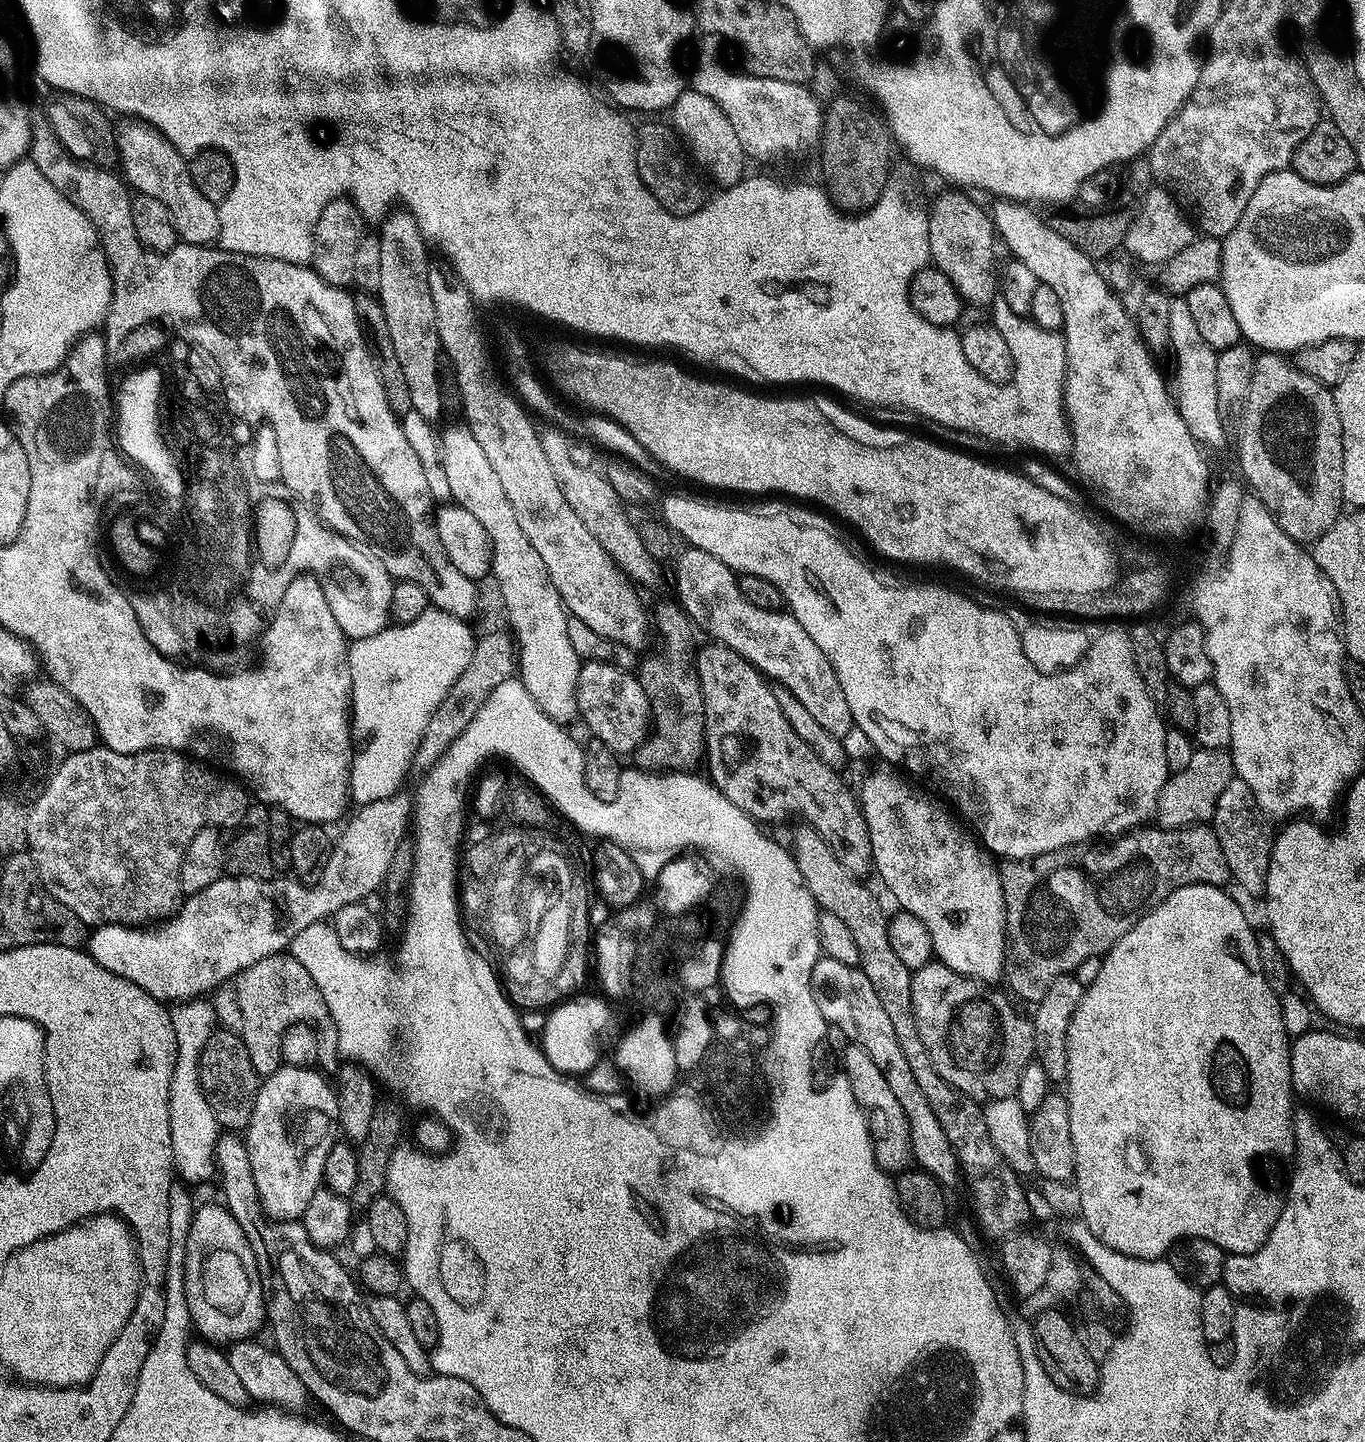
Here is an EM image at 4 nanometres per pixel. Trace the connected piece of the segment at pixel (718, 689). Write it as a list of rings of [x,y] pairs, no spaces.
[[[707,642],[695,649],[694,663],[696,677],[704,699],[704,754],[708,764],[707,779],[734,806],[741,808],[747,816],[757,822],[764,822],[768,812],[772,816],[784,816],[787,812],[801,812],[803,823],[813,828],[834,850],[834,858],[846,866],[846,870],[857,874],[873,867],[870,834],[864,821],[864,813],[857,797],[844,785],[841,773],[831,768],[798,734],[794,734],[794,726],[782,714],[782,706],[778,706],[773,685],[769,683],[763,672],[760,672],[742,654],[730,650],[730,646]]]

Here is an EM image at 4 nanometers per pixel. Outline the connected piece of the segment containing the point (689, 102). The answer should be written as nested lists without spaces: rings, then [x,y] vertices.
[[[685,90],[672,103],[670,115],[670,124],[676,135],[686,145],[692,159],[713,181],[716,179],[720,186],[727,186],[744,179],[746,157],[742,145],[734,135],[734,126],[730,126],[730,118],[726,118],[726,114],[718,110],[718,102],[710,102],[706,94]]]

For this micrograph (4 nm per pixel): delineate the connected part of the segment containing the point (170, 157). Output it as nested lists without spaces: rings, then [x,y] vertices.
[[[124,122],[124,125],[119,125],[116,134],[116,151],[119,167],[124,167],[123,179],[137,193],[156,198],[166,206],[176,235],[183,243],[212,246],[219,241],[219,207],[198,194],[188,173],[188,160],[157,128],[143,122]]]

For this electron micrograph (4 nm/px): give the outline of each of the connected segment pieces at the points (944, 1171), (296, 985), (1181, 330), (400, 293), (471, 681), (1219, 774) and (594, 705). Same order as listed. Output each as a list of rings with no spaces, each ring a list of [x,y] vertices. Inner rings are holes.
[[[821,955],[812,971],[812,993],[814,1002],[818,1002],[818,1010],[822,1010],[824,1019],[833,1029],[837,1028],[851,1043],[862,1046],[870,1058],[874,1058],[878,1070],[882,1070],[882,1078],[890,1086],[894,1098],[898,1098],[898,1106],[902,1106],[902,1114],[906,1114],[906,1122],[910,1128],[911,1159],[916,1160],[923,1171],[928,1172],[937,1182],[945,1186],[961,1183],[960,1163],[954,1154],[954,1146],[950,1146],[950,1138],[946,1138],[946,1130],[934,1115],[930,1102],[922,1095],[918,1081],[910,1071],[910,1066],[902,1054],[902,1046],[898,1046],[898,1034],[894,1034],[894,1026],[886,1010],[882,1010],[882,1002],[878,1002],[878,994],[874,994],[874,986],[870,986],[870,978],[859,966],[846,966],[846,962],[834,962],[834,958]]]
[[[290,954],[262,958],[262,962],[254,962],[254,966],[242,970],[235,977],[235,984],[236,1008],[240,1011],[238,1031],[250,1054],[250,1062],[261,1078],[274,1074],[274,1070],[282,1066],[282,1034],[286,1034],[286,1030],[295,1024],[308,1024],[316,1031],[316,1064],[325,1073],[339,1073],[342,1057],[338,1046],[338,1030],[330,1014],[330,1006],[326,1006],[322,990],[314,986],[314,978],[310,978],[306,966],[302,966],[298,958]]]
[[[1173,299],[1170,306],[1170,322],[1172,323],[1170,348],[1176,351],[1176,388],[1174,384],[1176,407],[1179,408],[1197,444],[1205,449],[1223,449],[1224,419],[1218,414],[1218,377],[1214,374],[1217,352],[1206,346],[1202,334],[1198,334],[1194,318],[1190,318],[1187,299]]]
[[[397,209],[389,211],[381,219],[382,224],[376,234],[380,244],[380,278],[376,294],[386,315],[394,354],[409,387],[412,409],[428,422],[436,424],[442,416],[444,402],[438,378],[442,349],[436,334],[437,318],[429,290],[430,257],[416,220],[407,209]]]
[[[507,631],[488,632],[481,640],[479,637],[472,645],[472,657],[466,670],[462,670],[462,674],[458,674],[458,678],[454,682],[454,686],[450,686],[446,698],[442,698],[442,702],[438,702],[438,710],[434,710],[434,714],[430,714],[430,722],[426,722],[426,730],[422,730],[422,738],[412,755],[411,767],[415,771],[417,768],[420,774],[428,773],[440,761],[442,754],[446,754],[446,750],[450,750],[450,746],[462,734],[462,730],[466,730],[466,726],[470,726],[470,722],[474,718],[474,714],[478,714],[482,702],[486,702],[486,698],[490,698],[492,688],[502,686],[502,682],[513,679],[517,668],[516,646]]]
[[[1197,747],[1194,758],[1182,770],[1171,773],[1168,781],[1162,786],[1162,794],[1156,803],[1155,819],[1162,828],[1185,828],[1191,824],[1207,825],[1214,814],[1214,806],[1218,806],[1218,798],[1222,790],[1226,790],[1228,783],[1233,780],[1232,753],[1228,748]]]
[[[594,660],[581,663],[576,697],[579,719],[584,719],[591,735],[614,753],[635,753],[650,731],[650,709],[640,681],[633,673],[618,666]]]

